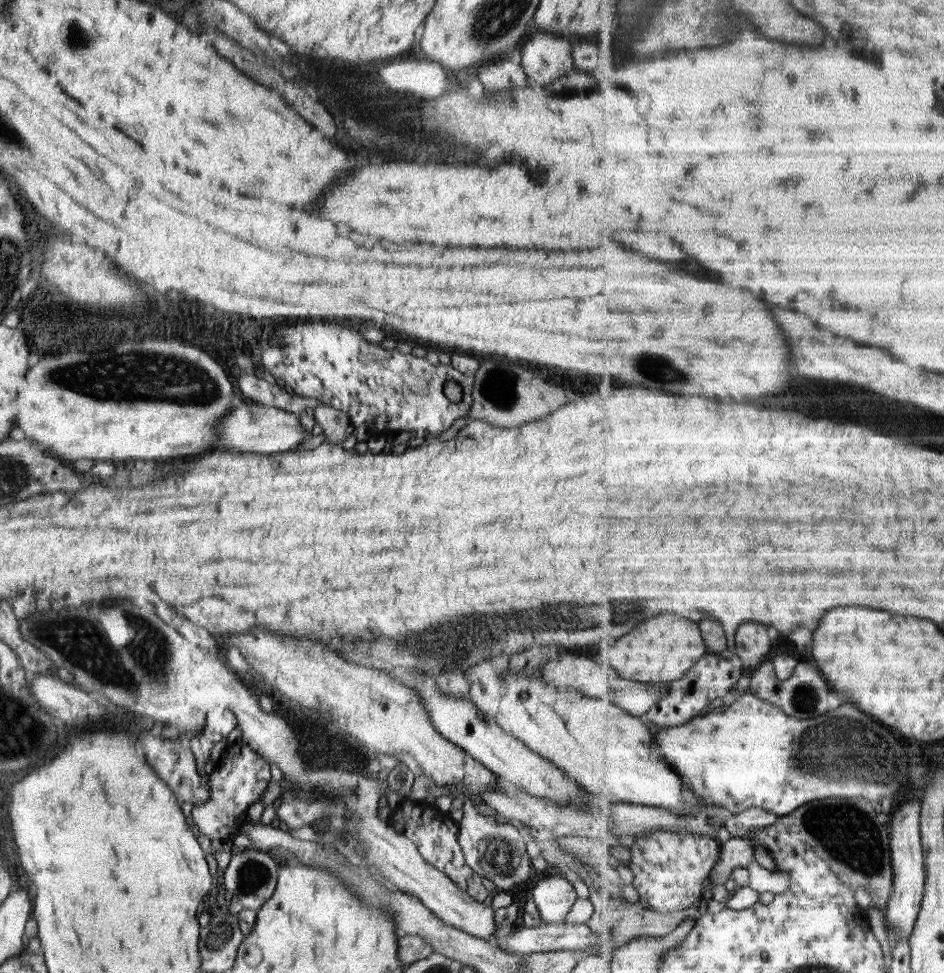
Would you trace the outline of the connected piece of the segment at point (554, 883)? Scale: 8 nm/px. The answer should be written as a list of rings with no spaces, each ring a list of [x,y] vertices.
[[[551,872],[548,877],[537,882],[532,891],[532,898],[534,898],[544,924],[558,924],[571,920],[573,904],[582,891],[580,885],[571,883],[570,877]]]

